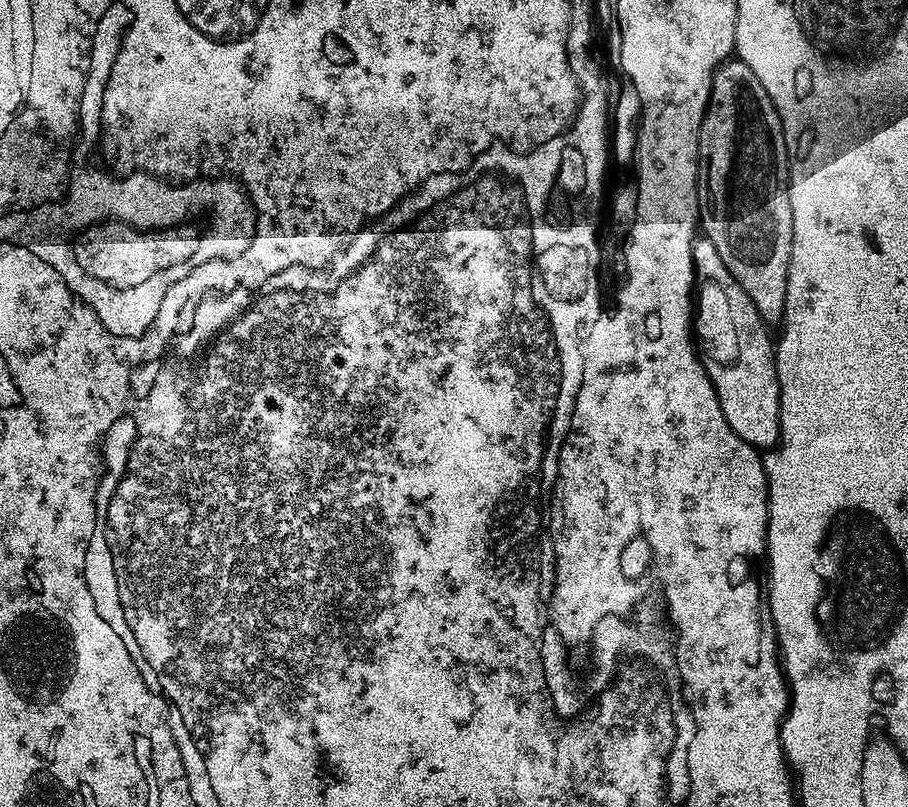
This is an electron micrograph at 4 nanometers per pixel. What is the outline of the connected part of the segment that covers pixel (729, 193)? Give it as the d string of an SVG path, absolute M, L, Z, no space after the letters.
M725 60L712 76L708 110L700 127L700 154L696 165L699 227L706 239L714 242L722 262L726 262L726 270L730 270L734 282L750 294L750 302L754 302L758 314L769 326L779 325L784 319L786 282L794 246L794 210L788 163L782 122L770 94L766 94L762 82L758 82L754 70L750 70L744 60Z

